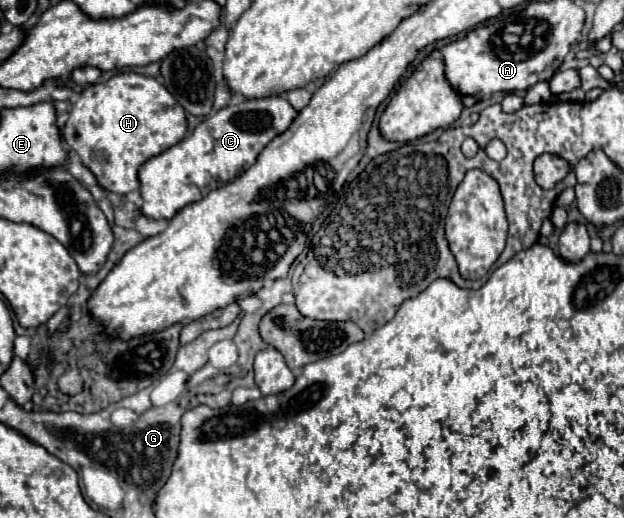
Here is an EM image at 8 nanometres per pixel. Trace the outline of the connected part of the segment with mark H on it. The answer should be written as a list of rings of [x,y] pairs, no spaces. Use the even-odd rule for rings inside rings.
[[[122,73],[106,83],[82,89],[80,99],[72,105],[62,137],[106,191],[126,195],[140,189],[140,165],[182,141],[186,129],[186,111],[162,83],[154,77]]]

